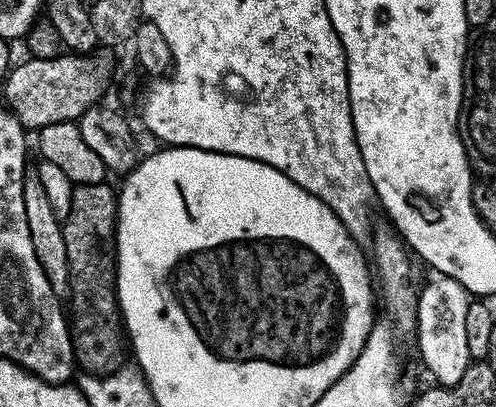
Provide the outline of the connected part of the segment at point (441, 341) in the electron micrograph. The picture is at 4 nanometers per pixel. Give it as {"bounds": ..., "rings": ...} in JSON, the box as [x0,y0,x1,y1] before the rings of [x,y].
{"bounds":[414,275,474,387],"rings":[[[436,275],[419,288],[416,296],[416,330],[414,338],[420,346],[420,359],[424,367],[442,387],[453,387],[462,381],[462,373],[474,360],[466,339],[466,311],[470,302],[468,290],[458,281],[445,275]]]}

